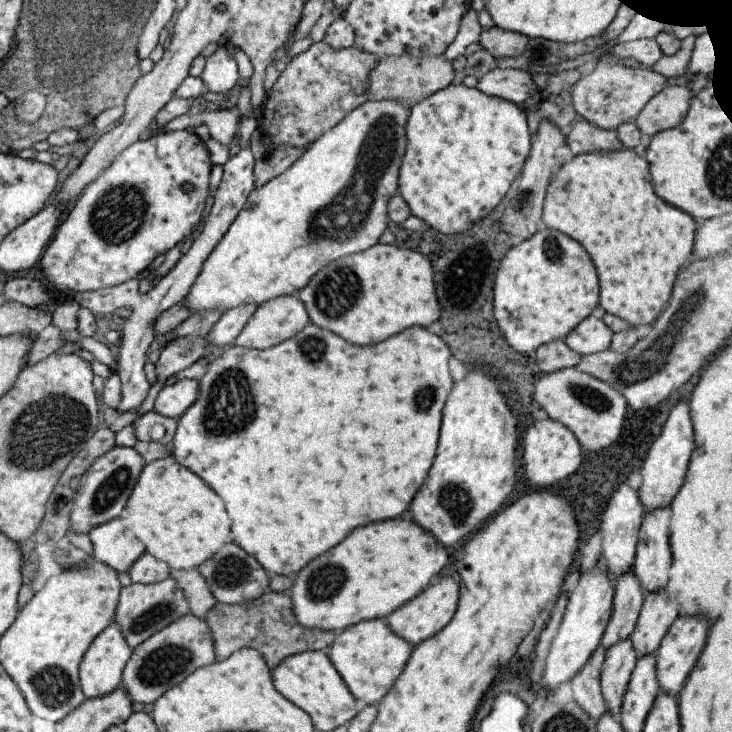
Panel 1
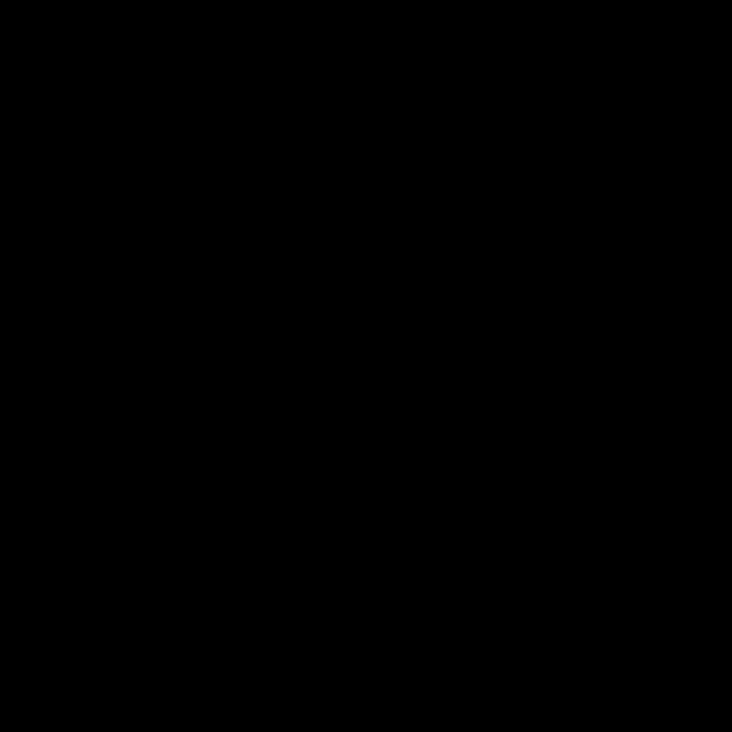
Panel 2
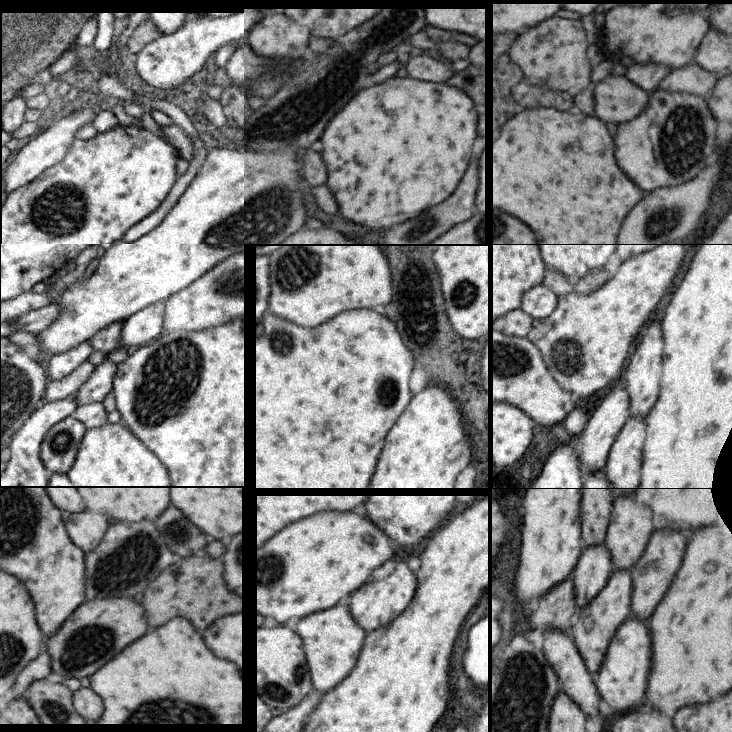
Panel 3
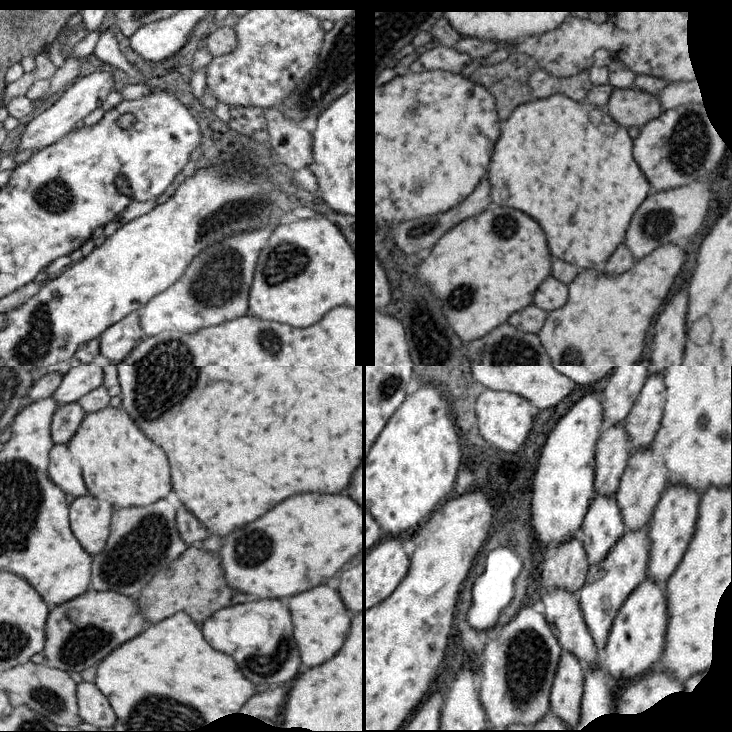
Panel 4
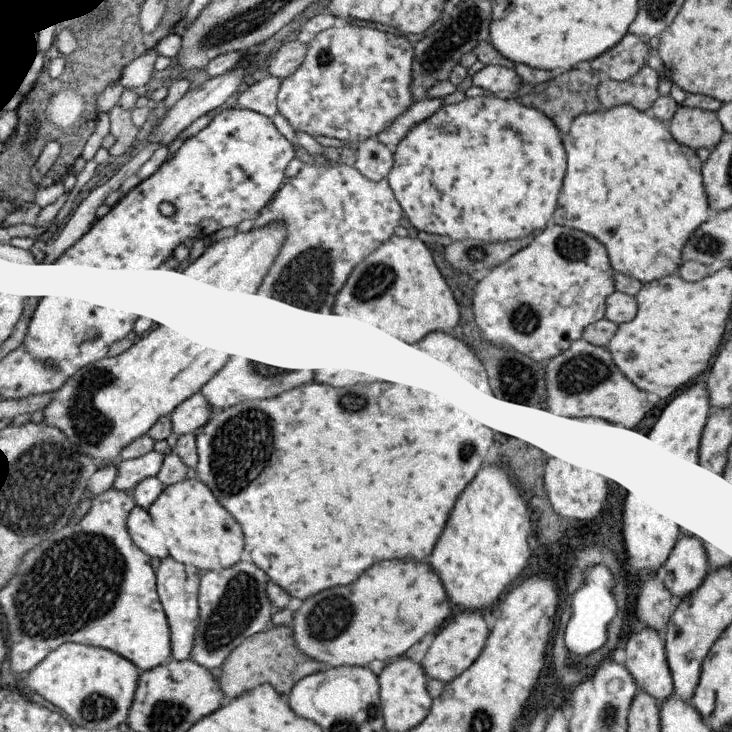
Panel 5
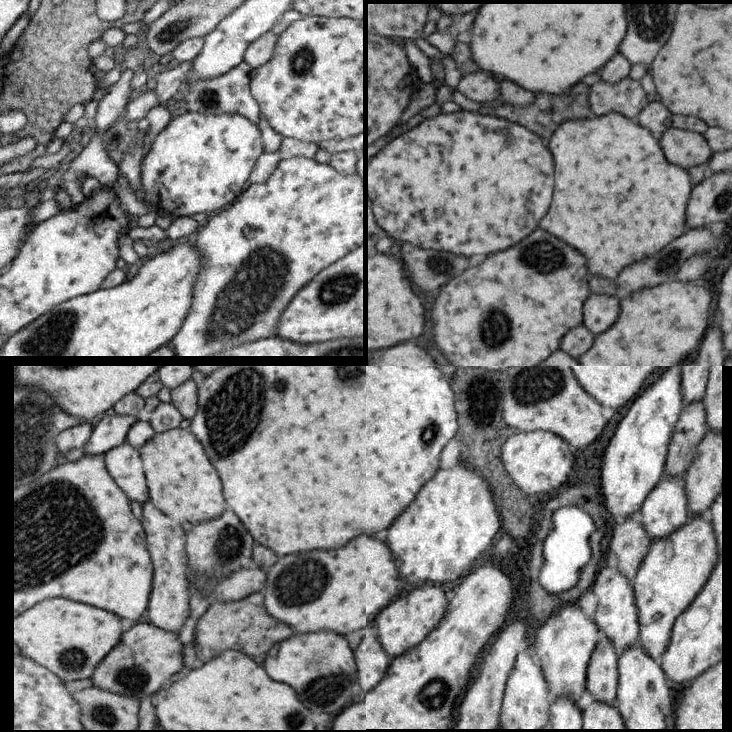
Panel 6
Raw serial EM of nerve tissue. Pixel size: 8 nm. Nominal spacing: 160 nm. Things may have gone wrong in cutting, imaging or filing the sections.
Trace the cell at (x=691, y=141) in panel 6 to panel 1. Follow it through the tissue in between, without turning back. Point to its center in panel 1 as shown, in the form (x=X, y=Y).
(x=665, y=111)

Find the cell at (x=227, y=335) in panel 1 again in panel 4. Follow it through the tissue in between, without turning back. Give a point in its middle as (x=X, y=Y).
(x=115, y=343)

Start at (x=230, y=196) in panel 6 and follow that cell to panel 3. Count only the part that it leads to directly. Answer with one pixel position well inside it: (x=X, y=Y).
(x=47, y=230)

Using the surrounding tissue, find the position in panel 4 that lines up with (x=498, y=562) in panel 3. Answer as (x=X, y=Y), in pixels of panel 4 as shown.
(x=499, y=546)

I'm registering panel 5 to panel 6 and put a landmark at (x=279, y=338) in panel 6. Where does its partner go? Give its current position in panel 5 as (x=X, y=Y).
(x=299, y=390)

